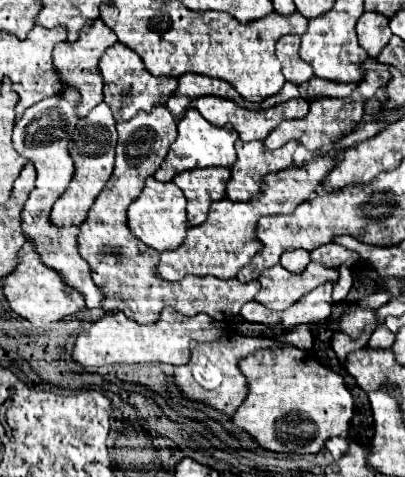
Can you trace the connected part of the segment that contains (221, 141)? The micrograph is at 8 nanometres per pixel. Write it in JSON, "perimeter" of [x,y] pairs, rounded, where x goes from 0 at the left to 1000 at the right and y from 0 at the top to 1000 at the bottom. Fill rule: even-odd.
{"perimeter":[[[464,226],[454,247],[440,256],[440,289],[420,306],[415,327],[405,344],[390,352],[390,361],[380,365],[380,373],[395,382],[420,382],[449,356],[509,352],[509,348],[568,348],[583,335],[583,314],[578,314],[583,294],[588,294],[588,277],[578,277],[573,264],[538,268],[514,252],[504,252],[484,226]]]}

